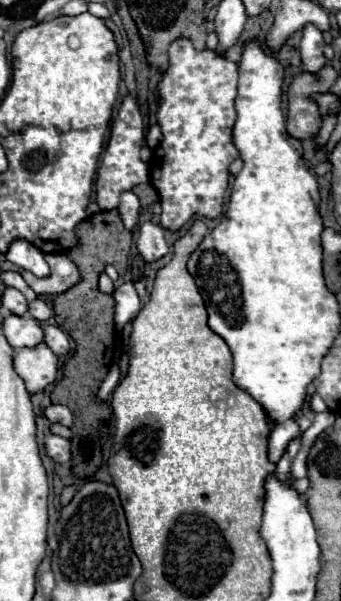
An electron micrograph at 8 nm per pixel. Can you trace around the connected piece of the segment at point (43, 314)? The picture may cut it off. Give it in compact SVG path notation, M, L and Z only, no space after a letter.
M36 298L36 300L30 302L30 306L28 306L28 314L30 314L32 318L36 318L38 322L46 322L46 320L52 316L52 308L48 308L48 304L46 304L44 300Z

